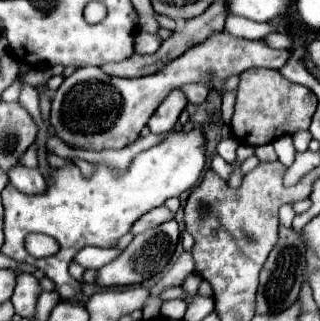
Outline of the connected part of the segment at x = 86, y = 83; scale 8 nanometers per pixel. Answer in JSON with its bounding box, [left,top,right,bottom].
[49,30,289,152]

